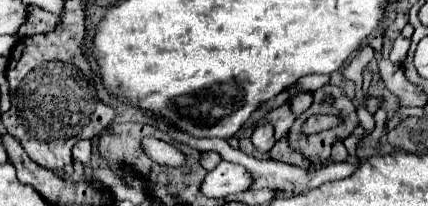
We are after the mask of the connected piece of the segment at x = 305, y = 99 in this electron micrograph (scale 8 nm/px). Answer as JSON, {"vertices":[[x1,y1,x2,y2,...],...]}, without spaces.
{"vertices":[[310,92,298,94,298,96,290,98,290,104,292,104,292,112,300,116,304,110,308,110,308,108,310,108,310,104,312,104,312,94,310,94]]}

